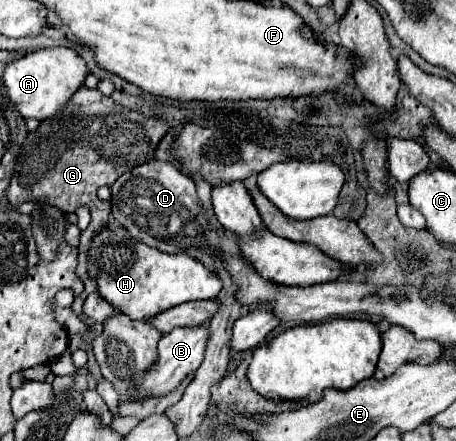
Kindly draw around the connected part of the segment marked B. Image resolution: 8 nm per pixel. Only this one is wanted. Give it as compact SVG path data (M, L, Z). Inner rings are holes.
M178 327L178 329L162 335L162 339L158 343L158 357L154 361L154 367L150 367L150 371L144 375L140 385L130 389L134 399L164 397L170 391L174 391L184 381L186 375L194 373L200 367L204 349L206 349L206 341L208 341L208 327Z

